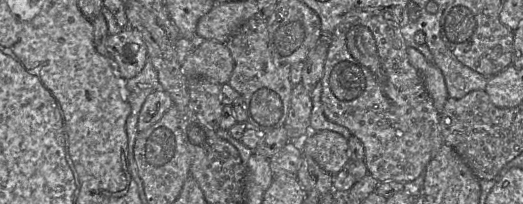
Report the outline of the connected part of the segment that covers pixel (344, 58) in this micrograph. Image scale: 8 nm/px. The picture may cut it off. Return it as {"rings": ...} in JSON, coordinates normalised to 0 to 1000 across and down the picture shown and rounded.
{"rings":[[[734,78],[663,93],[642,132],[639,157],[631,172],[631,216],[621,294],[620,363],[614,387],[614,412],[614,495],[620,564],[633,598],[662,623],[690,691],[698,735],[696,794],[704,843],[725,892],[755,887],[772,902],[793,882],[813,843],[818,799],[836,755],[847,706],[851,706],[839,618],[841,554],[832,529],[826,480],[815,446],[803,353],[790,328],[782,299],[780,221],[772,196],[767,147],[753,108],[742,103]]]}

